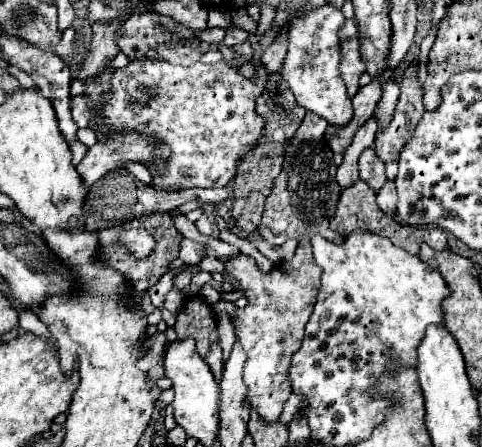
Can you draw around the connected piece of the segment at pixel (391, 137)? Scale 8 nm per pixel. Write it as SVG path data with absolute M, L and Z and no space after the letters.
M411 65L401 79L401 97L397 101L397 109L393 113L393 121L385 133L377 133L375 153L383 163L399 159L403 147L413 137L413 131L419 119L425 113L423 107L423 87L419 83L411 83L411 75L417 71L417 65Z

